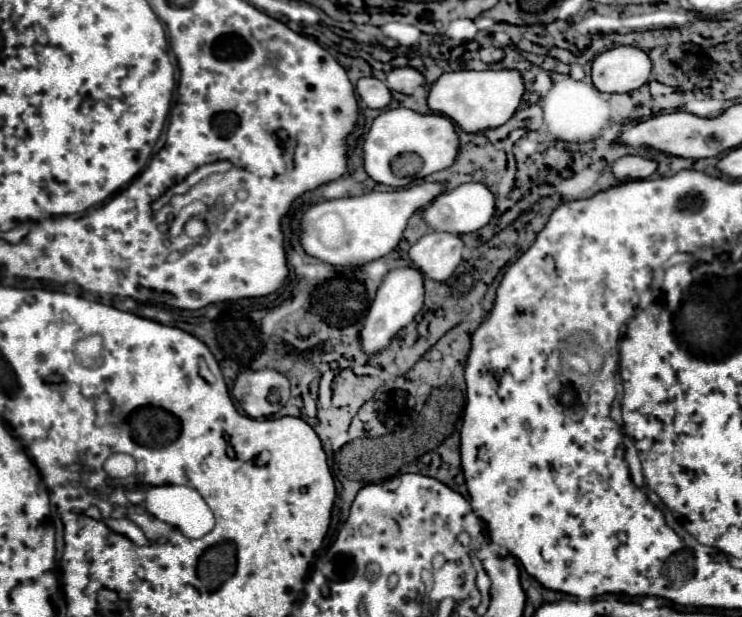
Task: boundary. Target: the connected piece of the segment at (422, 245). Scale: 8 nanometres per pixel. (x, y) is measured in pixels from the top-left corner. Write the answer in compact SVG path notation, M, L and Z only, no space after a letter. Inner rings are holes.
M430 231L410 247L408 255L412 267L422 273L432 273L434 281L446 281L460 265L462 249L464 243L458 235Z

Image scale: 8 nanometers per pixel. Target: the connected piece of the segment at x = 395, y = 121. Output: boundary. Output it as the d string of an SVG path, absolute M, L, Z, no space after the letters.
M386 109L382 111L370 125L368 133L364 135L364 171L382 185L390 187L404 187L412 183L410 177L396 177L392 173L392 159L402 153L416 153L422 157L422 169L418 177L426 177L430 173L442 171L450 167L458 155L458 135L454 131L454 125L448 117L442 117L438 113L420 115L412 109Z

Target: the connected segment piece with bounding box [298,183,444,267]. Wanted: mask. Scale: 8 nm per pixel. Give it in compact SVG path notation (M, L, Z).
M424 183L388 193L372 191L360 197L340 197L314 203L306 207L298 221L300 245L308 255L334 267L354 267L370 263L388 255L402 239L402 231L406 229L406 221L412 217L412 213L426 207L442 191L442 183Z

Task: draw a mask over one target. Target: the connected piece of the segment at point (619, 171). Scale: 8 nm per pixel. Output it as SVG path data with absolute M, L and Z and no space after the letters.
M626 155L614 161L610 171L618 181L638 181L638 179L648 179L656 171L656 163L640 155Z

